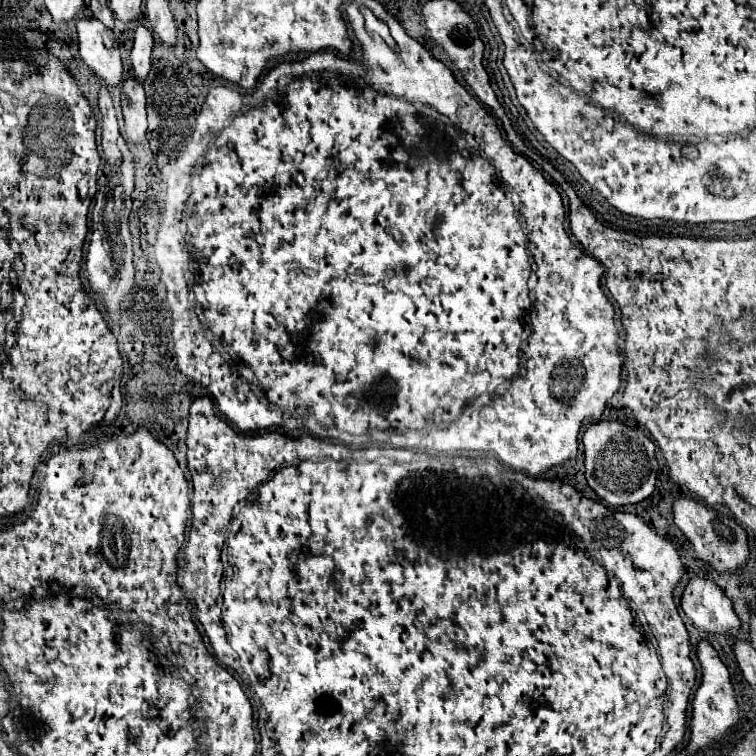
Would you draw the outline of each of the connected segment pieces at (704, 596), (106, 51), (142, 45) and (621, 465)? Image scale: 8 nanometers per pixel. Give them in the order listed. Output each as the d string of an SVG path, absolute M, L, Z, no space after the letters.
M691 578L681 596L681 608L693 624L705 632L737 634L741 620L733 612L731 600L711 580Z
M89 16L77 20L79 32L79 56L83 62L107 84L119 86L123 66L119 58L119 44L111 28L103 26L101 20Z
M137 22L131 60L133 60L133 68L135 68L135 78L139 82L143 82L145 76L149 74L151 50L153 50L153 32L143 22Z
M595 420L583 434L585 480L609 506L639 504L653 494L657 482L657 456L653 440L639 428L629 428L617 420Z

